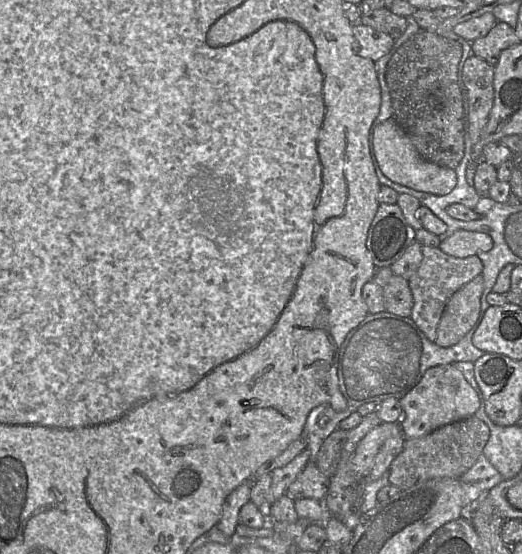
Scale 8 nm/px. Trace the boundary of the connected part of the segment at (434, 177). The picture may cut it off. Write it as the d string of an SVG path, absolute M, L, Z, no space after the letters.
M387 119L374 129L373 144L376 160L382 173L391 181L434 195L446 195L457 184L455 169L442 167L421 158L409 135L395 122Z

